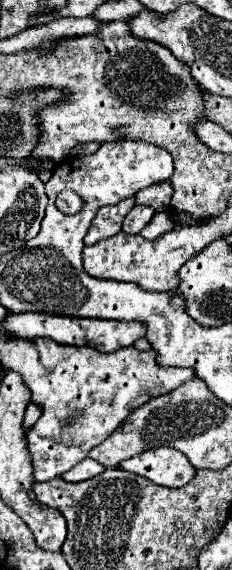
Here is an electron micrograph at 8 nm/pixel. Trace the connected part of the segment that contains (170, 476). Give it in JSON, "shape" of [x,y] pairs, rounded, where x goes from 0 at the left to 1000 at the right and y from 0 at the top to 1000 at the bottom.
{"shape":[[[733,786],[621,793],[612,800],[543,807],[543,814],[526,814],[517,821],[716,856],[784,856],[845,835],[845,821],[802,807],[802,800]]]}

